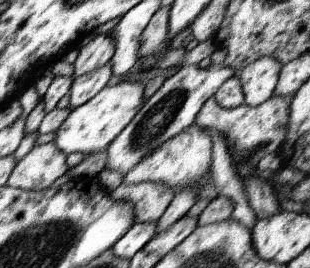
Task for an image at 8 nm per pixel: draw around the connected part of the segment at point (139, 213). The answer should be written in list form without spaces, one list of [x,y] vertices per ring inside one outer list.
[[[163,183],[119,185],[110,193],[113,201],[133,203],[134,223],[156,223],[174,199],[171,187]]]

